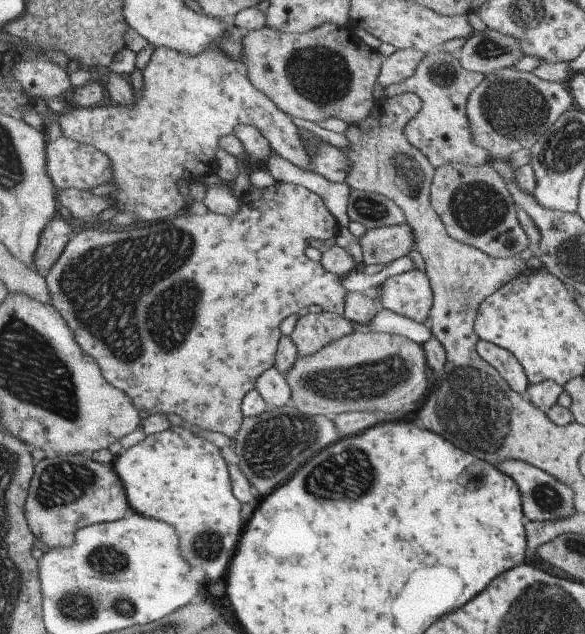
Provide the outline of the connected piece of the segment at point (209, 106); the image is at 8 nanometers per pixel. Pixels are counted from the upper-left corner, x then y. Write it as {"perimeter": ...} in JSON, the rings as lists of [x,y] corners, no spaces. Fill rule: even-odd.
{"perimeter":[[[157,47],[142,70],[143,89],[136,105],[78,107],[57,117],[62,136],[95,146],[114,160],[114,178],[120,186],[116,192],[116,204],[124,210],[138,212],[144,222],[164,220],[182,210],[186,204],[180,194],[178,180],[192,178],[190,182],[204,182],[218,173],[218,150],[221,140],[232,135],[240,125],[257,126],[267,136],[276,154],[307,171],[316,170],[306,154],[294,120],[280,110],[278,105],[264,91],[256,88],[246,72],[241,70],[236,59],[218,47],[208,47],[199,55],[192,56],[170,47]]]}

